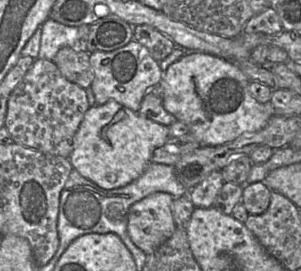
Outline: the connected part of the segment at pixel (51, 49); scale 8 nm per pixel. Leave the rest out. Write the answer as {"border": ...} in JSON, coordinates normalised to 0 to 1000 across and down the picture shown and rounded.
{"border":[[[163,63],[140,92],[130,214],[179,229],[193,188],[213,173],[266,185],[259,103],[196,85]]]}

